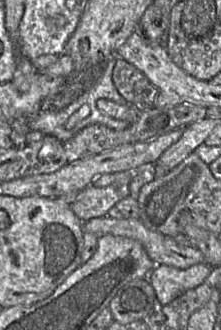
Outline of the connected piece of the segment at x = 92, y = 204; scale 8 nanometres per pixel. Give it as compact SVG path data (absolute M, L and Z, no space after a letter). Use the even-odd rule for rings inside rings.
M113 184L106 187L89 185L79 192L75 202L70 205L74 214L83 222L105 216L122 199L118 188Z

